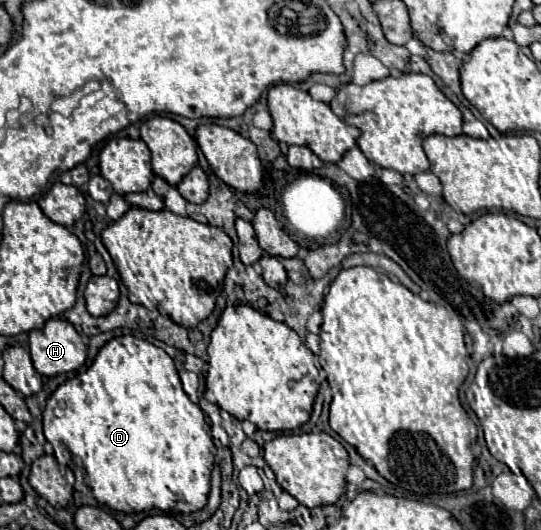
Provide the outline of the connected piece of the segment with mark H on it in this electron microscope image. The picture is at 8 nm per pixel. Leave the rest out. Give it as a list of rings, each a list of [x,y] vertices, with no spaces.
[[[50,318],[42,330],[29,332],[34,368],[44,376],[56,376],[80,368],[86,360],[86,344],[64,318]]]

